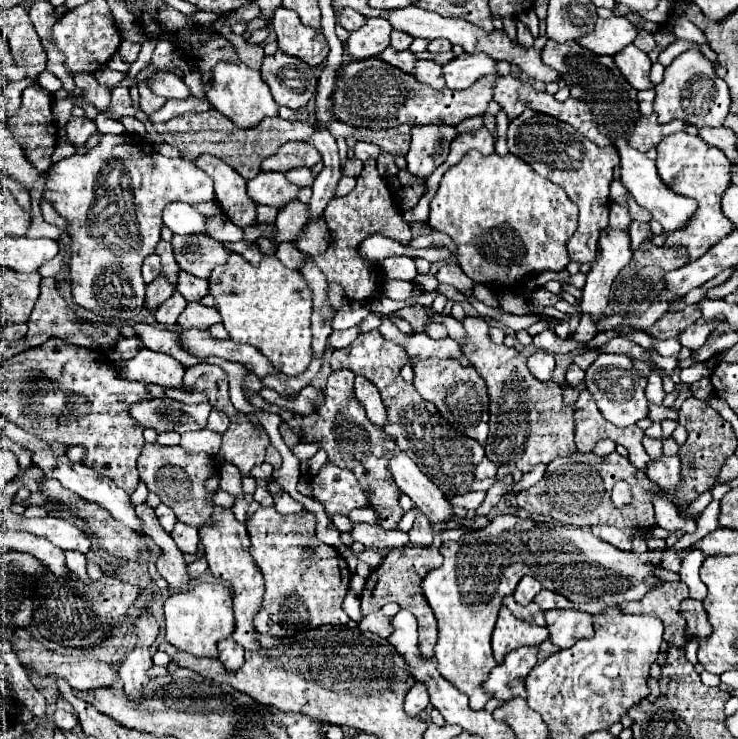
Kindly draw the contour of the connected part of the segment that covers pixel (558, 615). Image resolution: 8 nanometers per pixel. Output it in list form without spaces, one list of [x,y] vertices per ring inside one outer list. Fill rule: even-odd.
[[[559,609],[545,613],[545,625],[549,629],[549,639],[559,649],[569,649],[575,641],[583,637],[591,637],[593,625],[591,615],[575,609]]]

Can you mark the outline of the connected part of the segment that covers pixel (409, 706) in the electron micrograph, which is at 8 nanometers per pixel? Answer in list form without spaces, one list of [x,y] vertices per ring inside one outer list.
[[[413,685],[405,697],[405,713],[409,717],[417,717],[427,707],[427,701],[429,697],[427,697],[425,685]]]

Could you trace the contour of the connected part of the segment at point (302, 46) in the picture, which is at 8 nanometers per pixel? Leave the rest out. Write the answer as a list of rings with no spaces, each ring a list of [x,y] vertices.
[[[279,5],[279,9],[273,11],[271,27],[277,35],[277,45],[283,53],[305,61],[309,67],[317,67],[327,59],[329,45],[325,37],[313,29],[305,29],[295,11],[289,11]]]

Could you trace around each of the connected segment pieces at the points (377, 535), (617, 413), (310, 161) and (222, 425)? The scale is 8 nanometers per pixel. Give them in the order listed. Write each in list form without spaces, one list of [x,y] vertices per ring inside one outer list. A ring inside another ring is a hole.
[[[355,523],[349,535],[355,541],[361,541],[367,549],[397,549],[405,547],[409,543],[409,535],[403,531],[385,531],[379,525],[367,525],[367,523]]]
[[[599,355],[585,373],[585,387],[591,391],[603,417],[617,427],[635,425],[649,415],[649,403],[645,399],[647,379],[635,371],[633,361],[625,355]]]
[[[287,141],[285,145],[279,147],[275,155],[263,161],[261,169],[285,173],[287,169],[293,169],[293,167],[313,167],[319,161],[321,161],[321,155],[317,153],[317,149],[313,149],[313,145],[305,141],[291,141],[291,143]]]
[[[213,409],[213,411],[211,411],[211,415],[209,415],[207,429],[217,431],[217,433],[225,433],[225,431],[227,431],[227,427],[229,427],[229,417],[227,417],[225,413],[221,413],[221,411]]]

